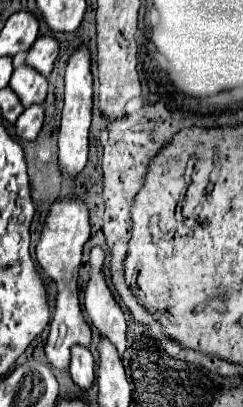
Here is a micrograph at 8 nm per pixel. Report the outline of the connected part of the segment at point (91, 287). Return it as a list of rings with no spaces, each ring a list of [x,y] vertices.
[[[93,247],[89,253],[89,265],[91,265],[91,277],[85,289],[85,311],[91,319],[91,323],[99,329],[103,337],[107,337],[123,355],[127,347],[125,337],[125,315],[115,301],[111,289],[107,287],[103,265],[105,265],[105,251],[101,247]]]

